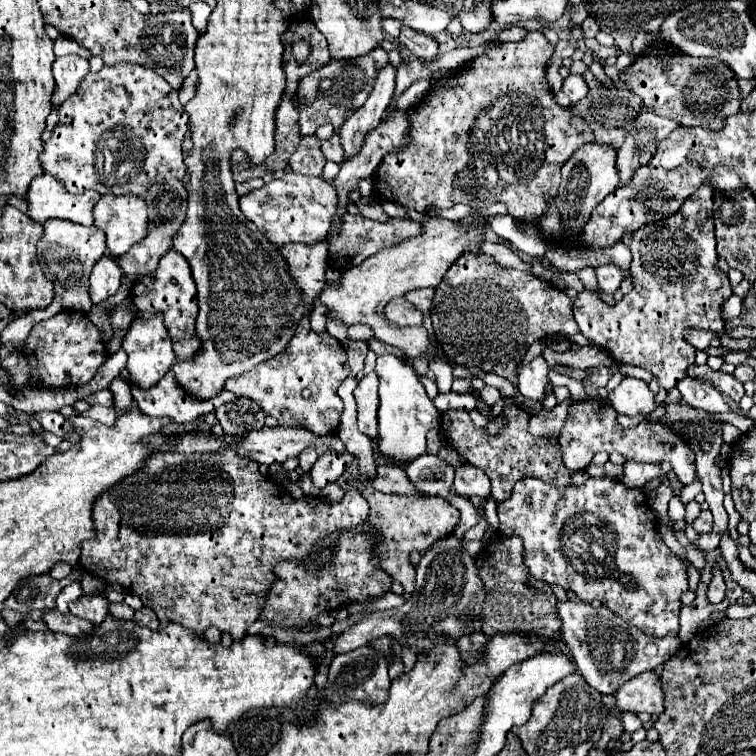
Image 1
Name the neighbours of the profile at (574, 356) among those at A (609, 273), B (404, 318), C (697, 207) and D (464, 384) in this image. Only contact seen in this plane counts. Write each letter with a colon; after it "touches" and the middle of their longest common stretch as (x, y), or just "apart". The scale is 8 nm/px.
A: apart
B: apart
C: touches (604, 350)
D: apart

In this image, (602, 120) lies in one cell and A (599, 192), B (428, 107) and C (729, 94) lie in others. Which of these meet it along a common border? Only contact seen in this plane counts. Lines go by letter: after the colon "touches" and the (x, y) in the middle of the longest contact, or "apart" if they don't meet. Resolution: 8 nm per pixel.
A: touches (605, 143)
B: touches (583, 121)
C: touches (636, 94)

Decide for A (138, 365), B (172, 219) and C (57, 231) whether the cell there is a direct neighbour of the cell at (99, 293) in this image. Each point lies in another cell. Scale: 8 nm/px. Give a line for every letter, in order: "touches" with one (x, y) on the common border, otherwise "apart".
A: apart
B: touches (119, 267)
C: touches (89, 280)

